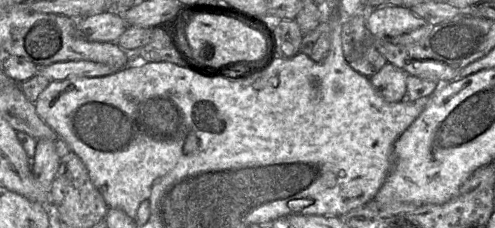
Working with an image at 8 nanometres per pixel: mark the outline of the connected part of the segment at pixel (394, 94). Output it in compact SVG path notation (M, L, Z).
M387 62L369 79L374 89L385 101L394 103L405 100L407 75L400 68Z

